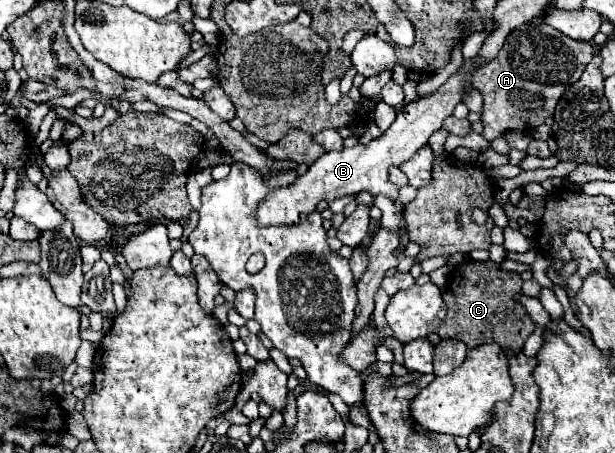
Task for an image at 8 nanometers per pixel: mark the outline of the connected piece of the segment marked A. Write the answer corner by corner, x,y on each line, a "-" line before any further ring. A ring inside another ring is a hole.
525,23
511,31
499,55
471,71
471,85
483,95
483,137
493,141
505,131
539,127
553,115
561,93
581,77
591,57
591,43
569,39
547,23

